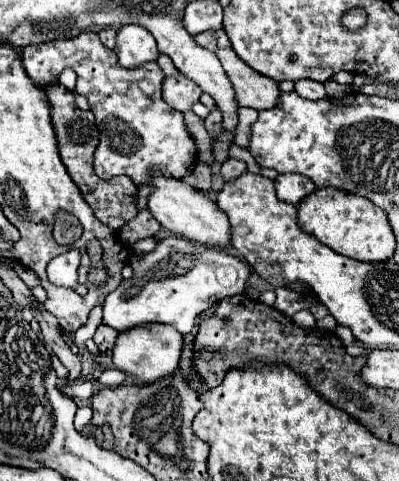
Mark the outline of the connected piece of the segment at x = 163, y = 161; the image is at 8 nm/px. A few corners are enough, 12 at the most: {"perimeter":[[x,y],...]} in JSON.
{"perimeter":[[97,33],[27,45],[39,87],[77,73],[99,129],[95,173],[183,179],[197,159],[165,75],[119,69]]}

